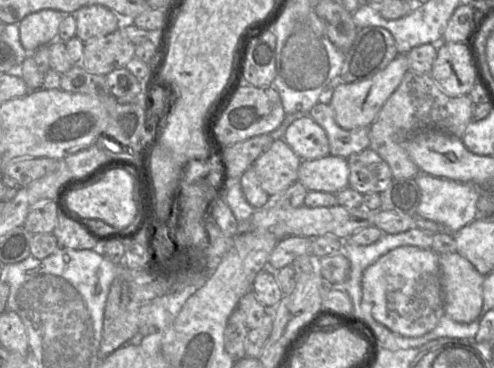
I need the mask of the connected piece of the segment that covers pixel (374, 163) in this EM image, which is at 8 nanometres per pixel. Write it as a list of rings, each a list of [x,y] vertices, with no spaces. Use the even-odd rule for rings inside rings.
[[[366,148],[347,158],[349,186],[361,194],[382,193],[393,181],[392,171],[374,150]]]

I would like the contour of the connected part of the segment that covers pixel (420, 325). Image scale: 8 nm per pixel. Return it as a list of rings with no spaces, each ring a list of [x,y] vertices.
[[[401,246],[370,265],[362,276],[362,291],[373,318],[406,337],[420,337],[432,331],[444,315],[439,257],[433,249]]]

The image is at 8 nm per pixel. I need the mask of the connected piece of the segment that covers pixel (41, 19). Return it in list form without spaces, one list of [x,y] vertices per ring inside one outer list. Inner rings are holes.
[[[44,9],[27,15],[19,24],[22,46],[33,52],[41,46],[49,45],[58,38],[59,26],[65,14]]]

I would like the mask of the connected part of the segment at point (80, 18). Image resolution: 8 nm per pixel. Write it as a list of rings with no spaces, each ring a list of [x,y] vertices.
[[[103,5],[84,6],[70,15],[76,20],[76,37],[84,43],[118,29],[114,12]]]

